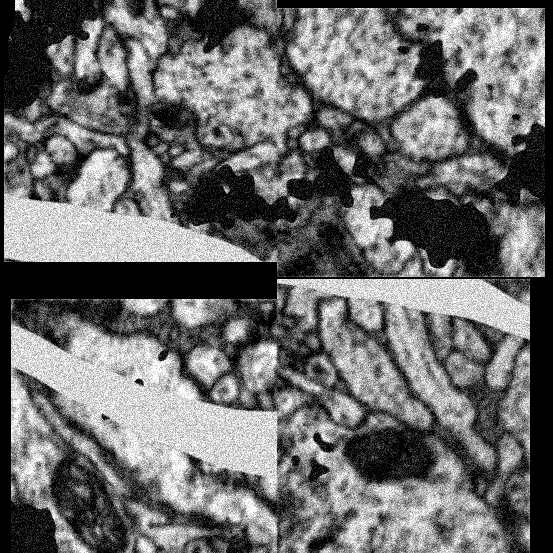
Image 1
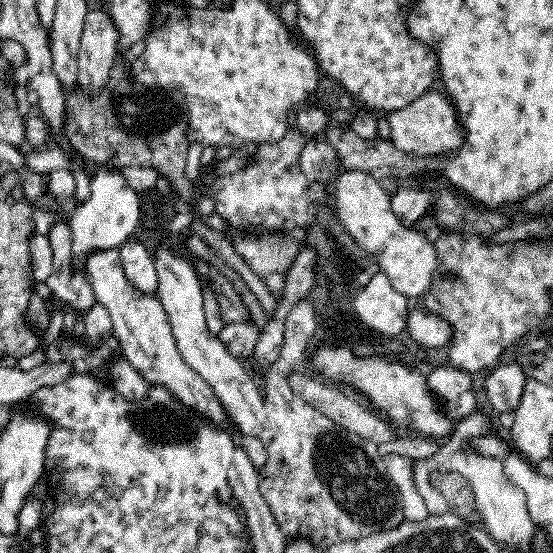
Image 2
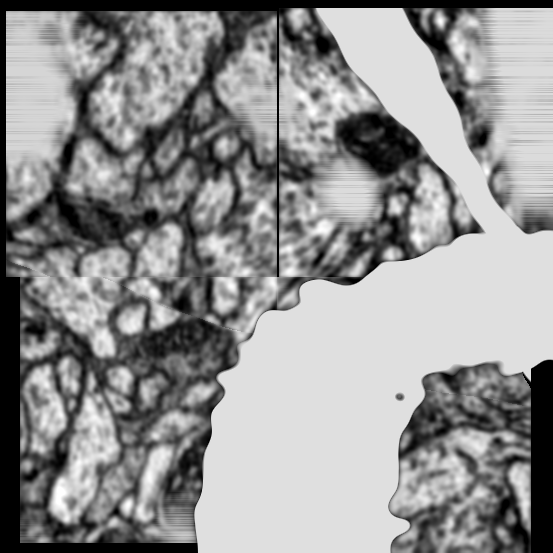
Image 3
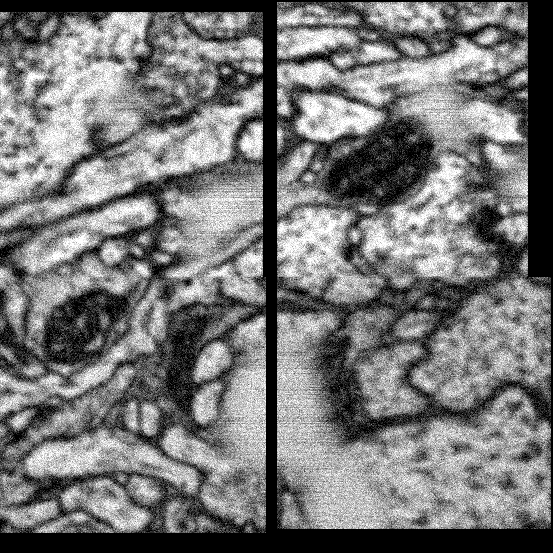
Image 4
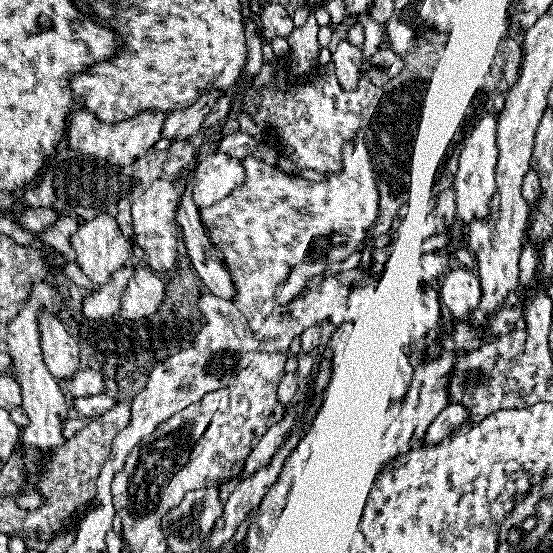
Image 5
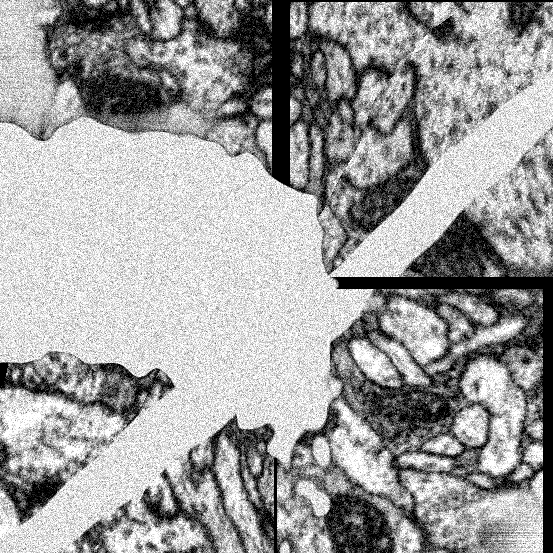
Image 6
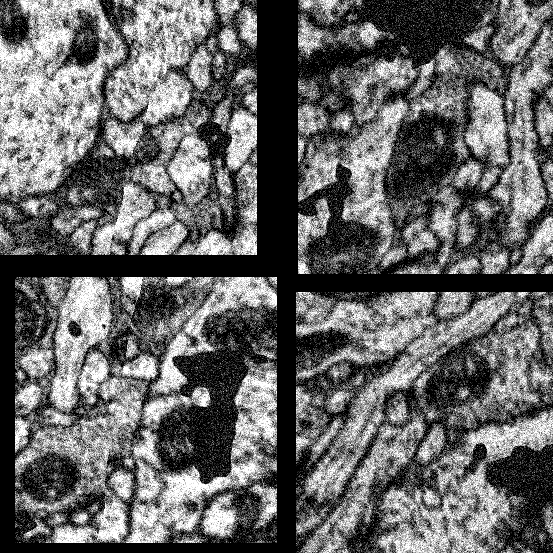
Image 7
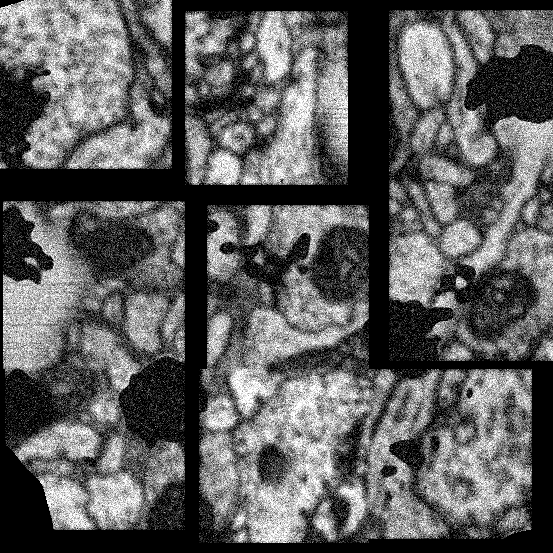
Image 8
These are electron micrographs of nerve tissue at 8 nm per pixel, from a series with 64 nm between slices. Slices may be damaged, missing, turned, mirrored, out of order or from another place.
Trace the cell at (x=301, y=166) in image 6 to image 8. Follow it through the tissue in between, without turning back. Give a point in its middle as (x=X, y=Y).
(x=225, y=171)

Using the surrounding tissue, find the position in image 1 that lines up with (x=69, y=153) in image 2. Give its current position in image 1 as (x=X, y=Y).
(x=64, y=124)

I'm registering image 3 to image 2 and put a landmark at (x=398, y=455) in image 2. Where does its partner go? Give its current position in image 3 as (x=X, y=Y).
(x=159, y=453)

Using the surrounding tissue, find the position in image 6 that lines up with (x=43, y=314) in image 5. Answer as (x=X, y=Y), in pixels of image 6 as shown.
(x=492, y=392)

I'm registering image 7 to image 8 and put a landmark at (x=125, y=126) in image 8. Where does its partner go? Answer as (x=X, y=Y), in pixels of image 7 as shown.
(x=187, y=69)

